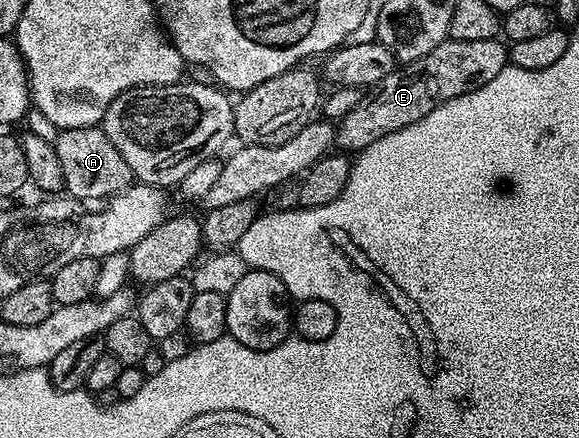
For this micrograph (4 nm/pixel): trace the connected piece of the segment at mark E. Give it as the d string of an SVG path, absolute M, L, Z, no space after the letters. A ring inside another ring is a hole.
M447 39L440 43L440 47L436 47L436 51L428 51L424 59L403 64L397 71L380 79L378 85L363 92L360 103L356 103L356 107L352 107L352 111L348 111L348 115L337 122L337 148L347 154L357 155L376 143L376 139L384 139L384 135L392 135L392 131L424 119L424 115L428 115L428 111L432 111L440 103L484 87L484 83L489 83L507 67L508 49L501 40Z

